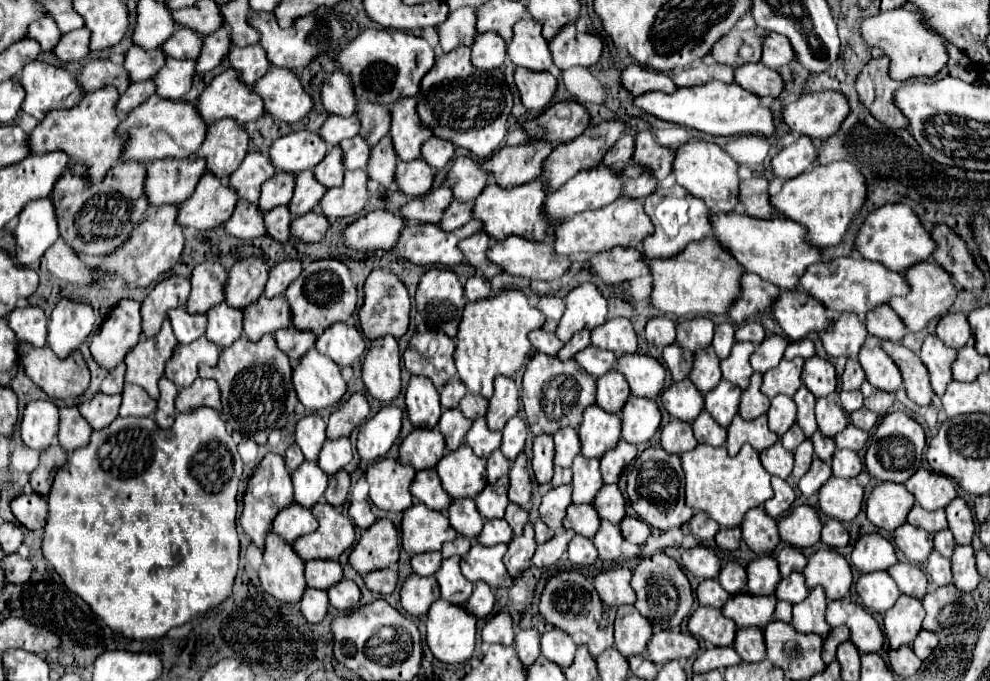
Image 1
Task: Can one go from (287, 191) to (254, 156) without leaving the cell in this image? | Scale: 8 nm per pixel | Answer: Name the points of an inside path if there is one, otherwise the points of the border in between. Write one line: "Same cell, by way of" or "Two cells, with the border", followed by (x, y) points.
Two cells, with the border (258, 204), (258, 200), (261, 196), (261, 185), (265, 181), (267, 181), (267, 179), (270, 179), (276, 172), (278, 172)

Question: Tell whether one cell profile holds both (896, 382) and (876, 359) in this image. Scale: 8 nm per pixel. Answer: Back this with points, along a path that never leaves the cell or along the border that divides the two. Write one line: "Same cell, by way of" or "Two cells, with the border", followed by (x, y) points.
Same cell, by way of (890, 370)

